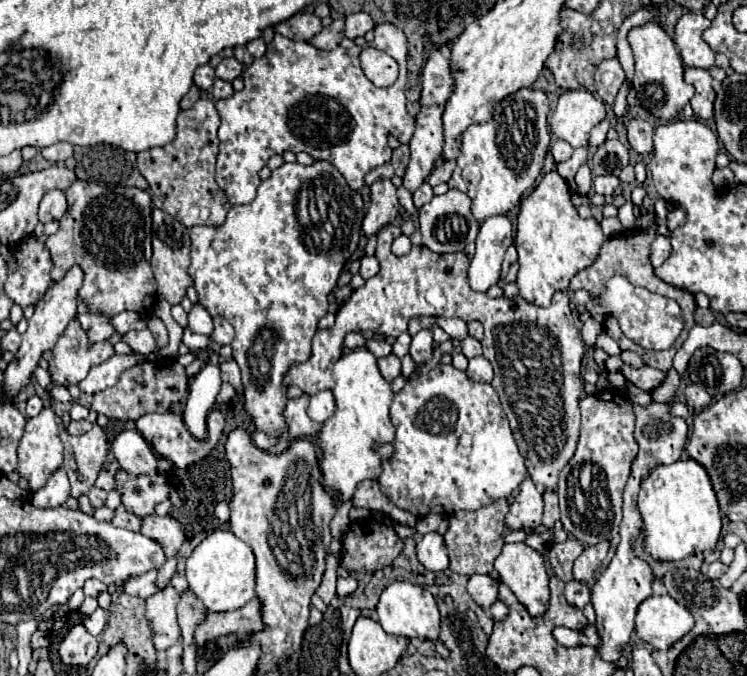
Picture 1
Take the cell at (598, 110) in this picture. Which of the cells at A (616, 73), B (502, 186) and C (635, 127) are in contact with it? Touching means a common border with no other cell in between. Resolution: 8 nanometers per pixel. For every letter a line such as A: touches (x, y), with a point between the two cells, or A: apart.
A: touches (601, 99)
B: touches (548, 121)
C: apart

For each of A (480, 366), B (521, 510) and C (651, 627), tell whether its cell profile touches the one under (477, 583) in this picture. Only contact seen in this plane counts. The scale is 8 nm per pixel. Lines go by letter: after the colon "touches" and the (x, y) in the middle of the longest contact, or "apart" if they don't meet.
A: apart
B: apart
C: apart

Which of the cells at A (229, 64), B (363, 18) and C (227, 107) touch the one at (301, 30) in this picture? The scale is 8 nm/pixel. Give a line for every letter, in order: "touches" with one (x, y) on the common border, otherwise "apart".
A: apart
B: apart
C: touches (292, 39)

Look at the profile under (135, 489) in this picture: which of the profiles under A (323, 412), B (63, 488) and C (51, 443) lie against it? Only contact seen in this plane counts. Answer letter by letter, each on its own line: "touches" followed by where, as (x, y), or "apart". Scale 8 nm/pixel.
A: apart
B: apart
C: apart

